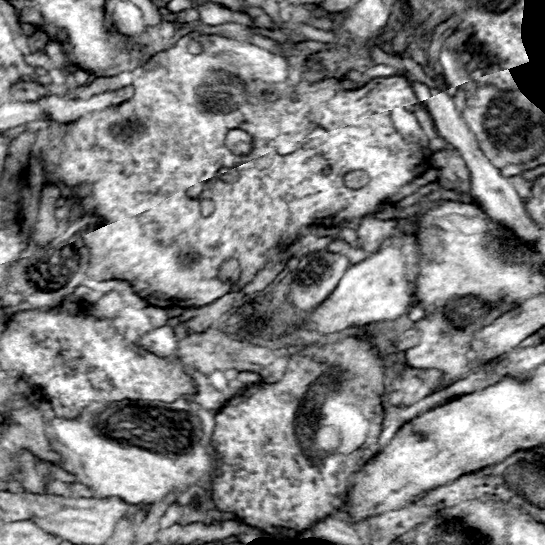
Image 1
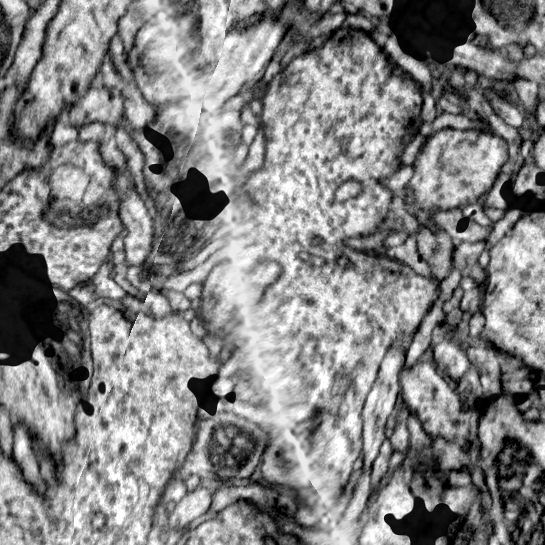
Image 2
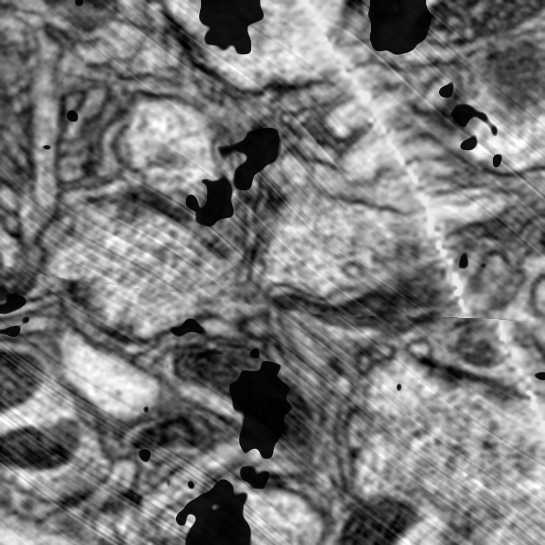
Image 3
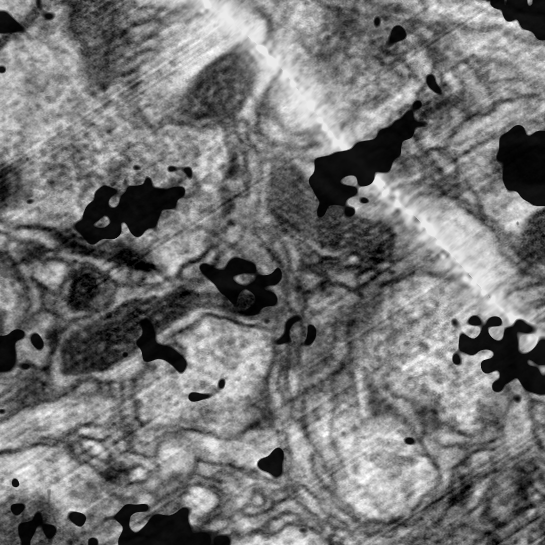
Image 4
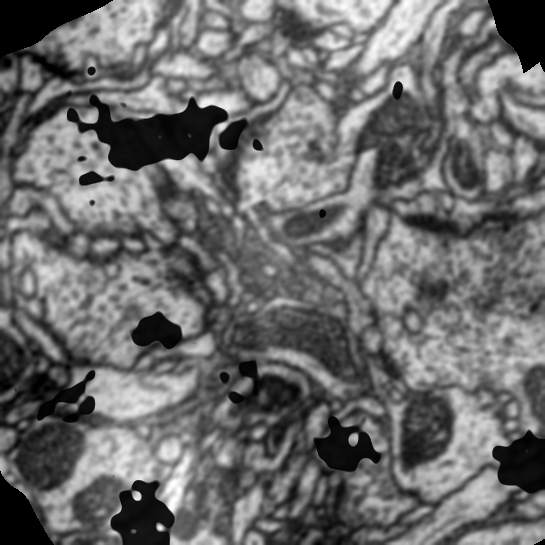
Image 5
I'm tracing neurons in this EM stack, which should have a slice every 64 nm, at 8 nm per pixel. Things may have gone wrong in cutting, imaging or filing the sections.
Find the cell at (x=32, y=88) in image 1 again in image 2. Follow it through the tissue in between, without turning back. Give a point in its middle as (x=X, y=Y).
(x=380, y=467)

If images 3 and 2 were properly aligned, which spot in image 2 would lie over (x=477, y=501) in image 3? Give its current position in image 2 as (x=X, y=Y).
(x=62, y=473)

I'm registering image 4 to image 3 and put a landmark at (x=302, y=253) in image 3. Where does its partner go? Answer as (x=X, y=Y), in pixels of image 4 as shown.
(x=228, y=365)

